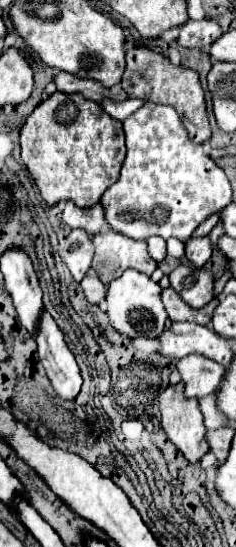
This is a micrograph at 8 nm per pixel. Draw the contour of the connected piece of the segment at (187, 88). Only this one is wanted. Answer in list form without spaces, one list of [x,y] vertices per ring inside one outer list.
[[[133,47],[127,51],[127,69],[121,85],[129,97],[139,97],[143,101],[153,101],[153,103],[165,103],[177,109],[187,129],[187,135],[193,143],[203,143],[211,137],[207,109],[205,109],[205,95],[199,83],[199,75],[193,69],[175,67],[165,55],[149,47]]]

